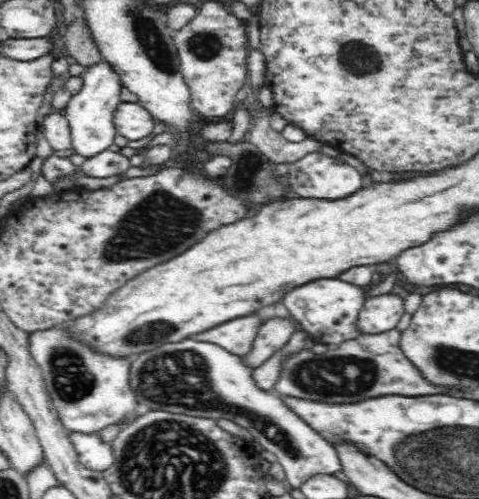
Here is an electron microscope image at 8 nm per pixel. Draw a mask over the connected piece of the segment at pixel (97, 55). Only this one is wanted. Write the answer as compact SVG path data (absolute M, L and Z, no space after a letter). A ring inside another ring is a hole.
M76 18L65 32L65 47L70 56L84 67L104 60L83 18Z

